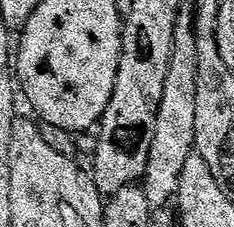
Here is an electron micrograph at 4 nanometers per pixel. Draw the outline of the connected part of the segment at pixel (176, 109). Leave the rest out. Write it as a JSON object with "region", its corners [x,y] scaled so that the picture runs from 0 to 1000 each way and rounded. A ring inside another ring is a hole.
{"region":[[[803,70],[774,75],[752,101],[744,229],[726,317],[709,344],[709,388],[692,405],[692,458],[667,515],[667,568],[654,573],[632,643],[632,731],[624,744],[624,833],[654,912],[714,907],[756,868],[769,828],[778,740],[795,705],[842,656],[838,551],[838,366],[829,326],[850,300],[850,198],[838,150],[821,137],[821,97]]]}

